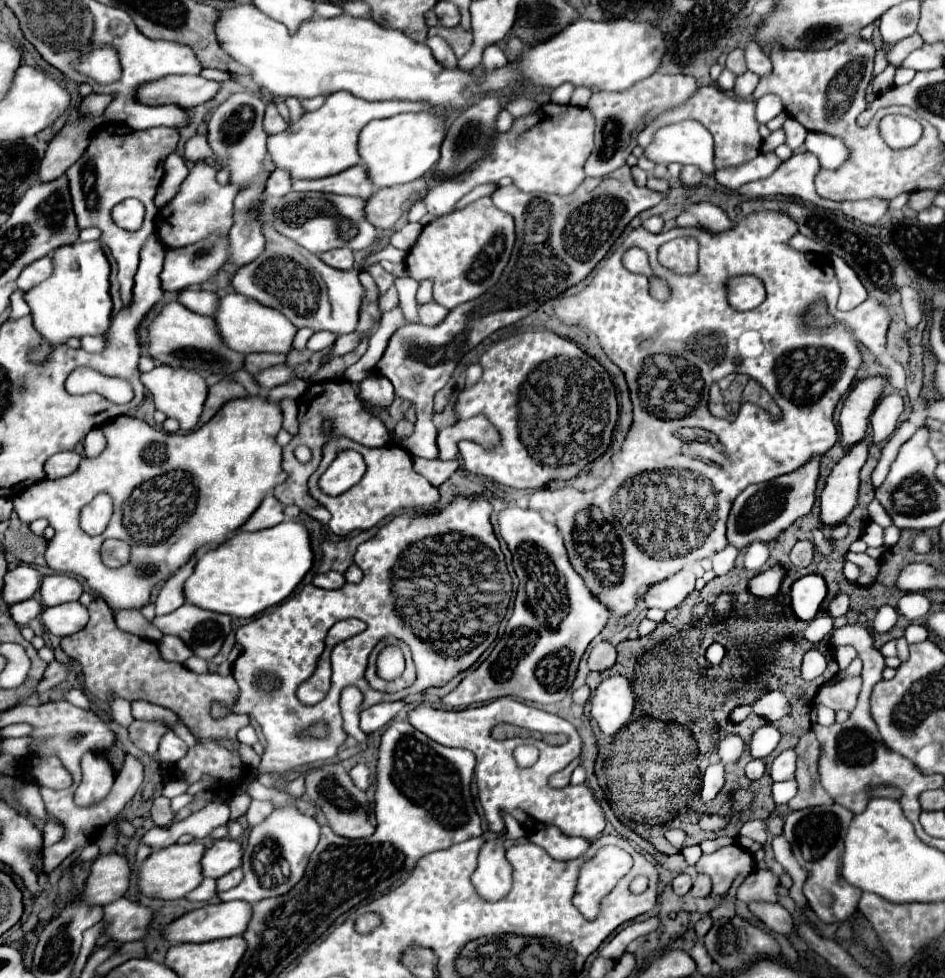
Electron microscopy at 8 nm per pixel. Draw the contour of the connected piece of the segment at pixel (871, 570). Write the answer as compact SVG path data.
M848 552L846 560L858 564L862 569L862 574L857 580L857 583L862 586L868 586L873 583L880 570L878 560L870 558L870 556L866 556L866 554L854 554L854 552Z

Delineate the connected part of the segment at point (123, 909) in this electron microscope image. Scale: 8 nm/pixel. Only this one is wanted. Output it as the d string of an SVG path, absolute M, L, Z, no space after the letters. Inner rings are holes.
M118 898L116 902L104 906L104 918L110 922L106 932L112 936L112 940L124 944L142 940L148 934L154 912L148 906L142 906L128 898Z

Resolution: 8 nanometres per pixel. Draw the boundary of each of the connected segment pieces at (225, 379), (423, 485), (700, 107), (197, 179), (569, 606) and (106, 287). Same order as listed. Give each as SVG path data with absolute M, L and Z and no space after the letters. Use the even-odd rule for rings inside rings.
M170 302L166 304L160 314L152 320L150 328L150 356L162 364L168 366L182 366L182 368L192 368L192 370L206 370L206 372L214 372L220 376L220 382L216 384L216 396L210 396L206 400L206 410L202 414L202 424L206 424L222 406L224 402L236 400L236 398L246 398L248 392L242 384L234 382L232 376L244 368L244 354L228 350L228 346L222 342L220 334L216 332L216 322L212 316L202 316L196 314L192 310L188 310L186 306L182 306L180 302Z
M328 436L326 444L322 448L322 462L320 462L318 470L310 476L308 486L310 486L310 494L322 506L326 506L330 510L332 520L329 521L329 527L334 534L341 537L349 535L355 530L364 531L376 527L380 520L398 512L400 508L430 508L430 506L434 506L434 502L438 498L436 488L424 476L416 474L416 470L412 466L412 456L404 448L394 448L394 444L388 444L384 448L368 448L368 446L362 446L344 436L342 438ZM346 448L358 450L364 456L368 472L362 476L362 480L354 488L350 488L348 492L344 492L340 496L322 494L322 490L318 488L318 478L326 472L326 468L336 458L336 454Z
M704 86L702 90L698 90L698 94L694 94L694 98L690 98L690 102L686 102L686 106L678 106L678 110L666 110L666 114L662 114L662 118L656 118L650 126L646 126L638 134L638 144L646 148L652 142L654 132L658 128L662 128L666 124L676 124L680 120L698 120L712 132L716 170L750 162L760 152L762 138L758 134L758 122L754 118L754 100L738 100L736 96L730 96L716 86Z
M198 162L192 166L190 174L182 182L178 194L174 200L162 208L156 216L156 226L162 242L166 242L168 248L180 248L188 244L196 244L212 234L226 236L234 224L234 198L244 188L242 184L218 184L216 182L218 168L210 166L206 162Z
M522 508L502 510L500 536L512 552L514 570L520 580L514 614L490 656L470 672L456 690L442 698L442 704L450 708L488 702L500 696L528 698L538 704L560 702L576 678L584 650L610 618L610 610L572 568L558 528L546 520L542 526L540 512Z
M76 242L70 246L62 246L52 254L52 258L54 258L54 274L46 282L40 282L36 288L32 288L24 294L24 302L30 306L30 316L34 320L34 328L42 338L42 342L28 352L28 358L34 364L42 364L46 360L46 352L54 350L56 346L66 344L70 338L82 338L88 334L92 334L92 336L104 334L112 320L110 318L112 298L110 298L110 280L108 280L110 264L104 256L100 242Z

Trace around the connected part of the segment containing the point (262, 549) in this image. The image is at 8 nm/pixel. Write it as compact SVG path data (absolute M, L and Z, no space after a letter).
M282 522L278 526L258 530L258 532L236 532L228 542L218 546L216 550L206 550L194 568L194 574L186 580L184 592L190 602L202 606L204 610L214 610L220 614L230 614L236 618L252 618L258 612L280 604L286 600L292 590L300 584L300 580L308 574L314 562L314 552L310 546L310 534L300 522Z

